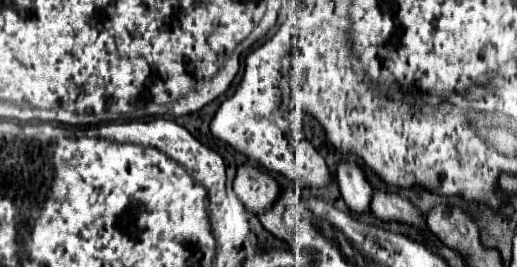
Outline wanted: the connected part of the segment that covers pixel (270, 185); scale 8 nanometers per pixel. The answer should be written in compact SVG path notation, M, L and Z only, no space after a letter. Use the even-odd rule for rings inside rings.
M245 162L237 168L233 190L245 204L245 208L253 214L263 212L279 196L279 186L275 178L251 162Z

